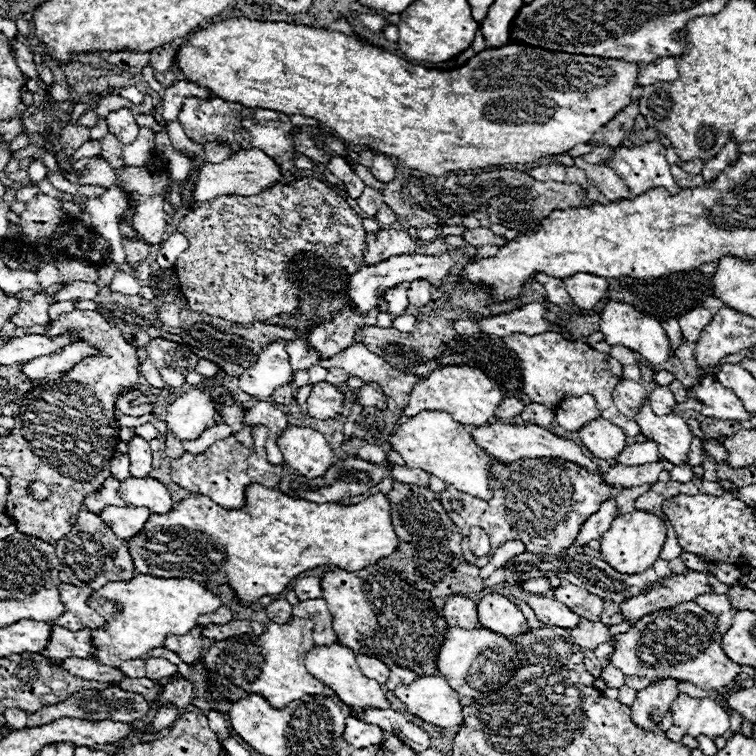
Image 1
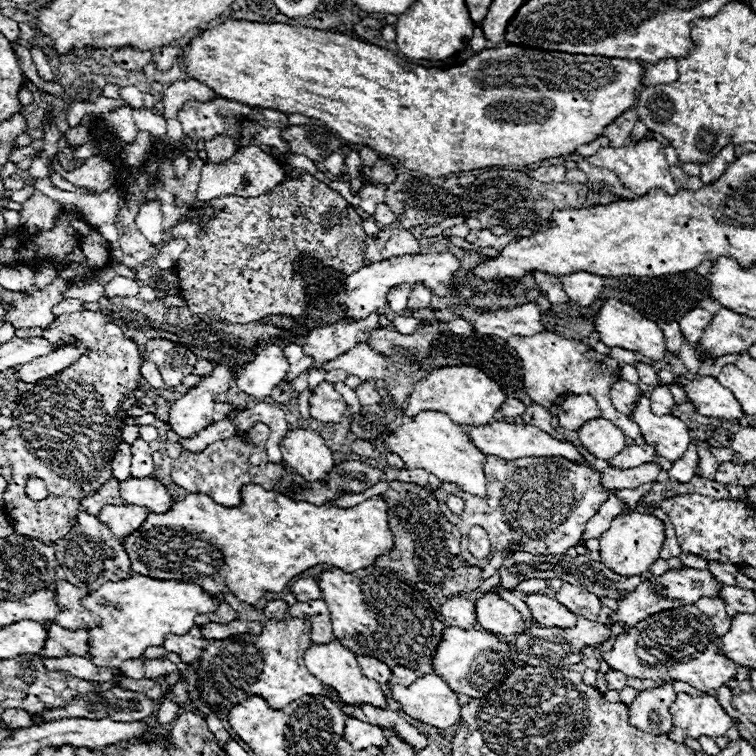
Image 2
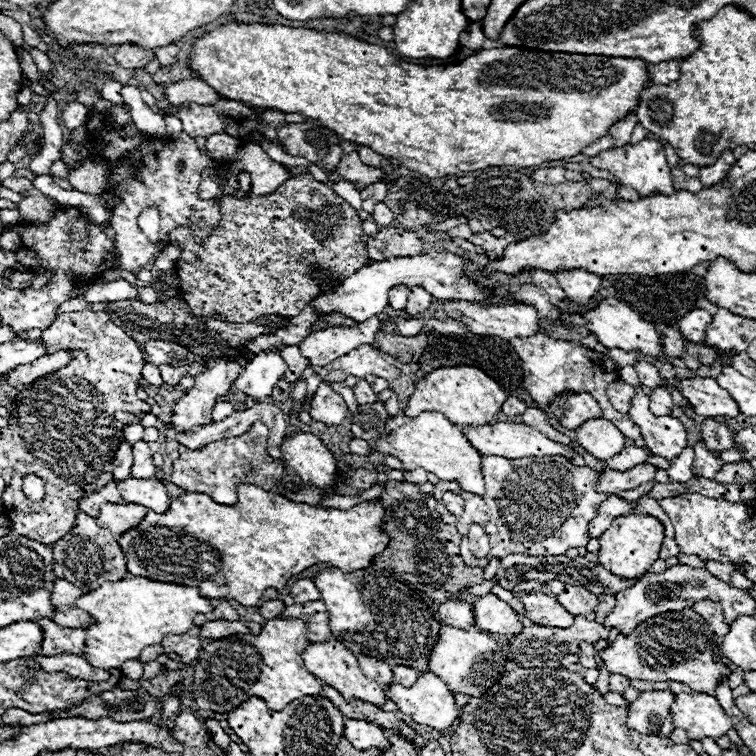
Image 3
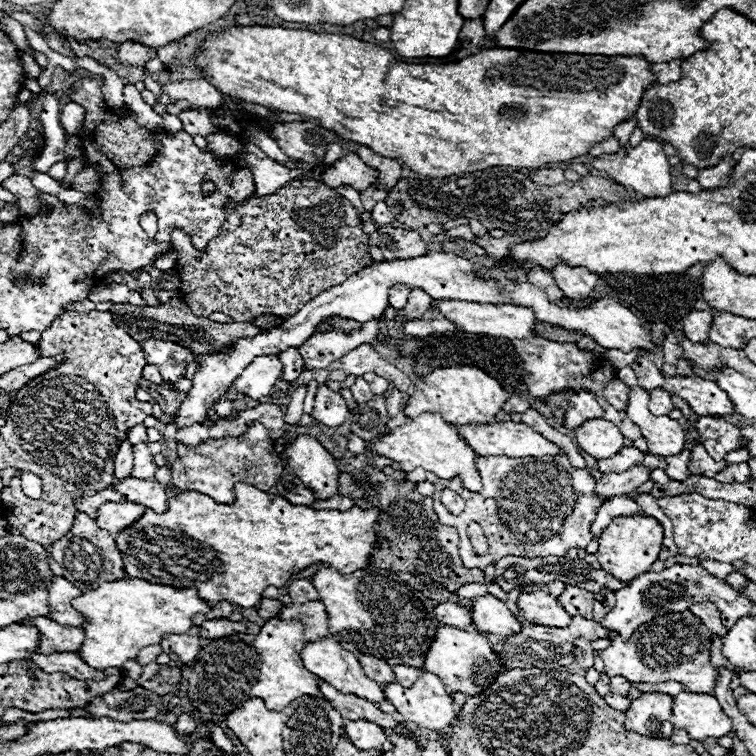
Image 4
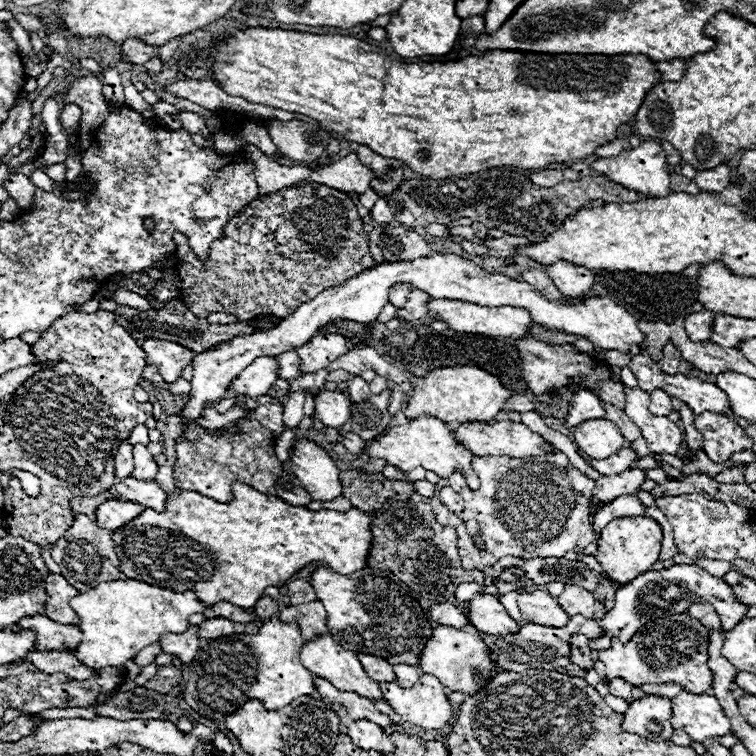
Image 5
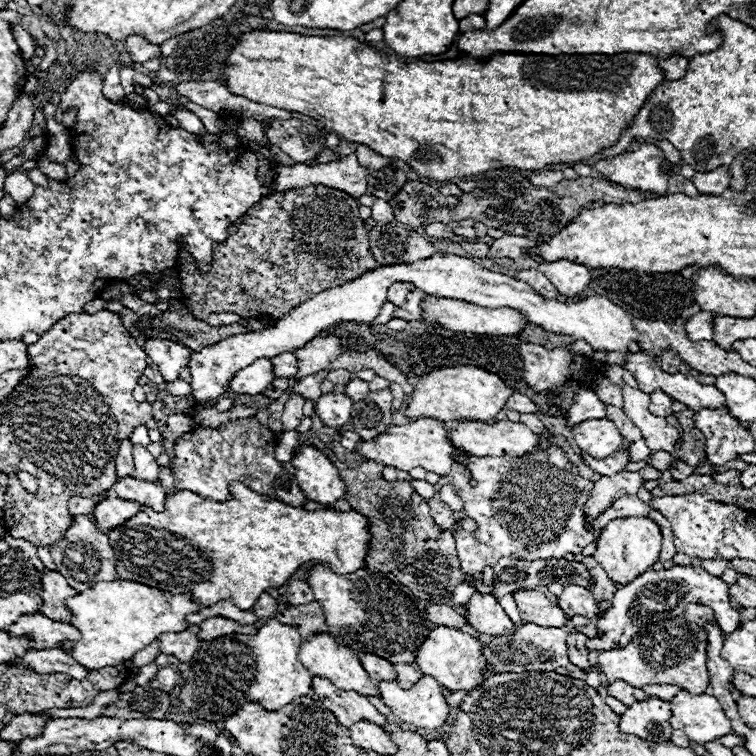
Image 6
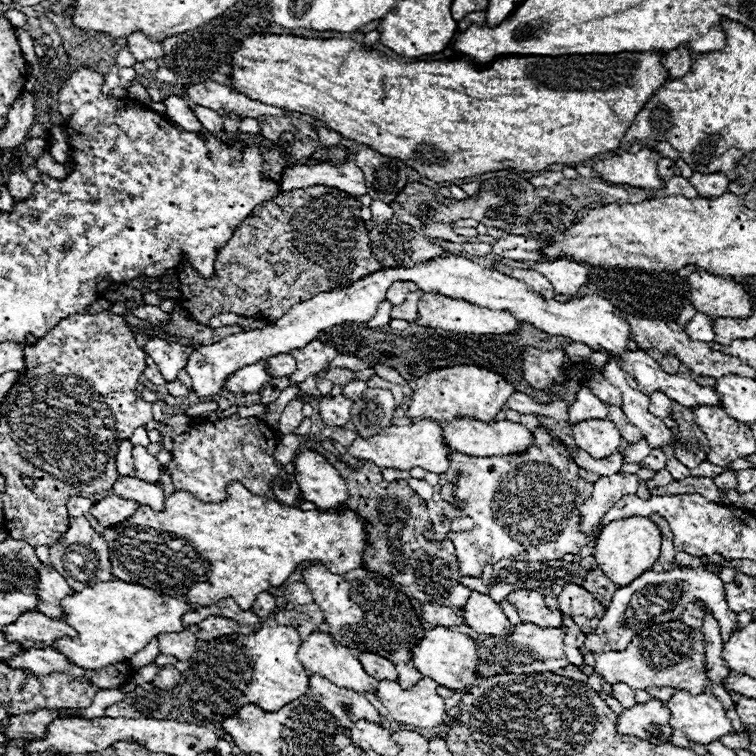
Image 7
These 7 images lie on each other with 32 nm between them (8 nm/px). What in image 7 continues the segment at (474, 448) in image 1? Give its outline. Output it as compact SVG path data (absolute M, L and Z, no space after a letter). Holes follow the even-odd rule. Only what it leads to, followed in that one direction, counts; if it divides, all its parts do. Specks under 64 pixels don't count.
M418 420L410 426L388 426L382 430L382 434L376 434L372 438L358 436L352 448L348 450L350 456L356 456L360 460L370 460L382 468L398 468L398 470L412 470L416 466L424 468L426 472L444 474L450 468L450 448L444 444L442 426L436 420Z

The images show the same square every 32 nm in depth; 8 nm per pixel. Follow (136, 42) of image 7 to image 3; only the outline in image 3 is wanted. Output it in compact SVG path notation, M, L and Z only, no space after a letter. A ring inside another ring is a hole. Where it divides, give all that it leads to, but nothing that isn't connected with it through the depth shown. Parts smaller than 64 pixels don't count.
M124 44L116 50L114 60L118 62L118 66L122 68L130 68L130 70L138 70L144 68L150 60L154 60L154 52L152 50L142 50L138 46L132 44Z

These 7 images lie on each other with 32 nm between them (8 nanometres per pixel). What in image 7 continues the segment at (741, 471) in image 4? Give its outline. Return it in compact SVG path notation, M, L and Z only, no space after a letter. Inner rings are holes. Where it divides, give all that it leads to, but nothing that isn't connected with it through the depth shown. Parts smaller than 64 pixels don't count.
M728 470L728 472L724 472L724 474L718 474L716 478L714 478L714 482L716 482L716 486L720 486L720 488L736 488L736 472L734 470Z

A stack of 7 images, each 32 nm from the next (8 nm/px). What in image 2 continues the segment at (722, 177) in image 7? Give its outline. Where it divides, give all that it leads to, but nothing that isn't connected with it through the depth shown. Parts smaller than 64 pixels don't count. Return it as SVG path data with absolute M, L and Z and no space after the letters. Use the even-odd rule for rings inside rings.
M730 142L726 146L726 150L722 150L712 162L708 164L702 164L702 170L700 170L700 178L704 184L712 184L714 180L718 180L722 176L722 172L730 166L730 162L736 160L736 154L734 154L734 144Z

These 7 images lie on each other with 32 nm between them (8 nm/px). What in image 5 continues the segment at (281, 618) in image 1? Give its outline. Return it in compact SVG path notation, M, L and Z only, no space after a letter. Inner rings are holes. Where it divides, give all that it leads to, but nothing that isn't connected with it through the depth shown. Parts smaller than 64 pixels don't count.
M262 596L260 600L258 600L258 604L256 604L256 614L260 616L260 618L272 618L272 616L276 616L276 612L278 612L278 608L280 608L280 604L276 602L276 600L272 600L270 596Z

